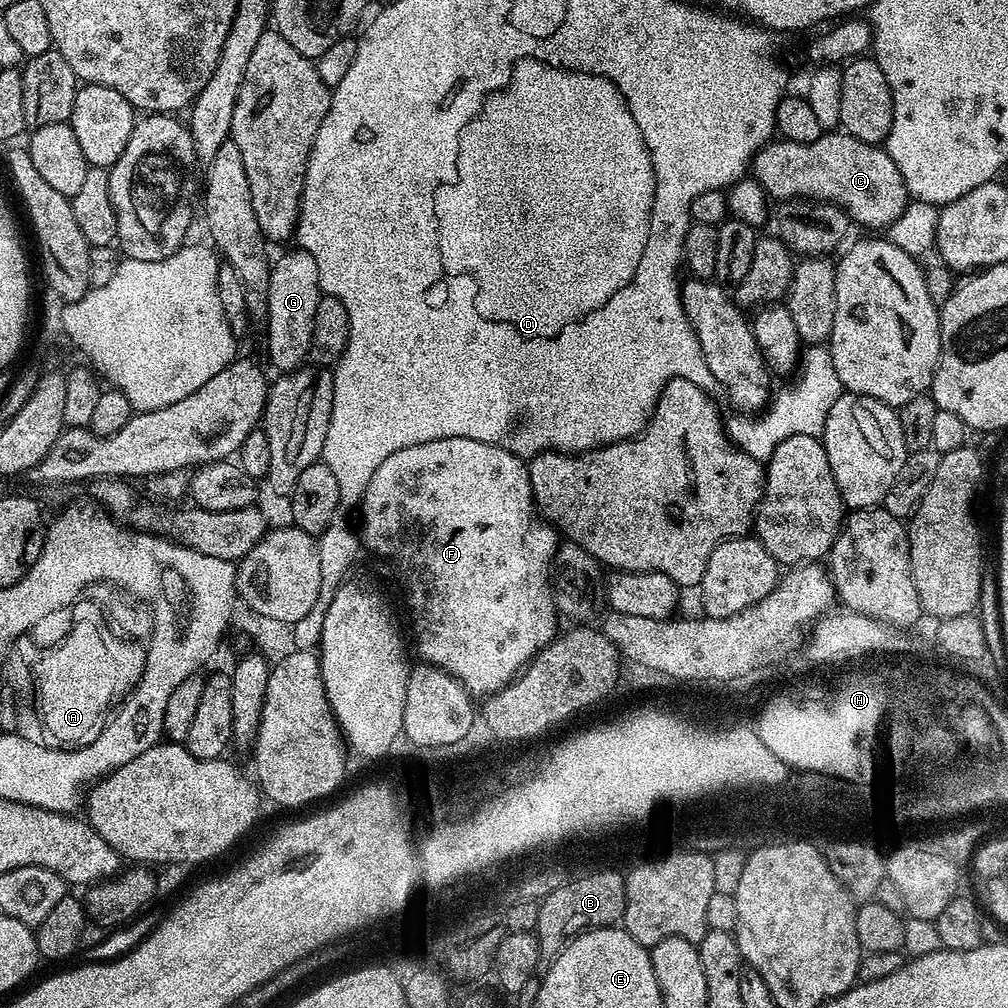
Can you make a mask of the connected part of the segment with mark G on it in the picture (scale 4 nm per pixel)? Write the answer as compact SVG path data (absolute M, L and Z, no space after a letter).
M301 248L282 255L273 261L270 289L267 290L268 356L279 373L287 374L301 367L311 351L314 315L321 298L318 282L318 264L314 256Z

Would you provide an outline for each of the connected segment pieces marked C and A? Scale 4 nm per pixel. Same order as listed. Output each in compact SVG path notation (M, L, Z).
M828 130L814 142L803 144L783 138L773 139L754 157L754 176L760 181L769 197L787 202L793 198L811 198L817 202L835 204L843 208L853 221L868 228L887 229L903 214L910 203L908 187L894 162L883 147L867 144L843 130Z
M81 598L62 610L46 614L46 618L38 618L29 632L16 641L23 648L25 664L32 675L38 724L44 727L45 734L49 736L47 739L57 748L71 750L90 746L94 738L102 734L110 713L136 687L140 675L144 673L144 663L148 657L145 645L132 638L119 640L104 625L106 616L104 612L100 613L100 609L99 603Z

